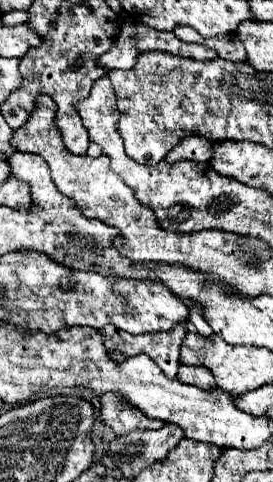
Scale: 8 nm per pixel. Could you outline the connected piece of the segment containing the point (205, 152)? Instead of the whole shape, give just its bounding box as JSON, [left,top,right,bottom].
[166,137,212,163]

